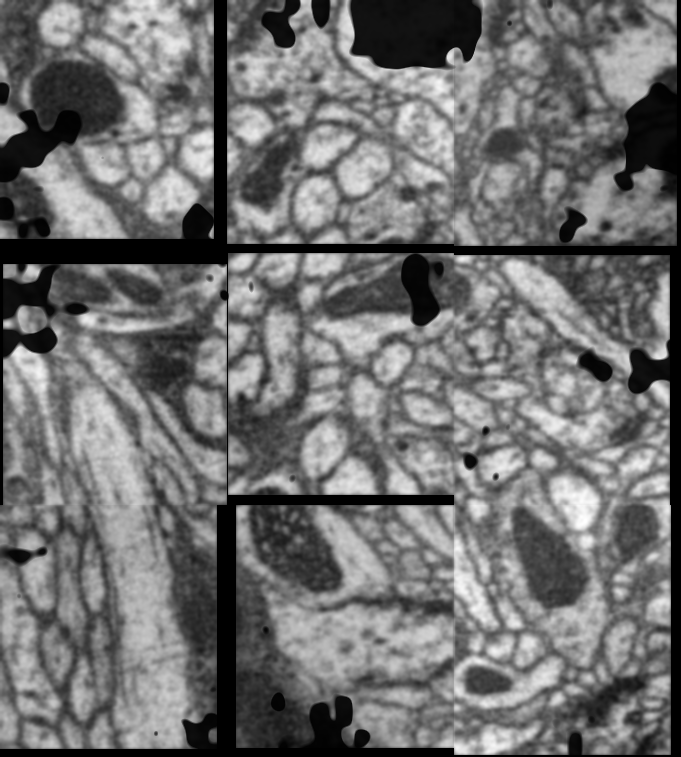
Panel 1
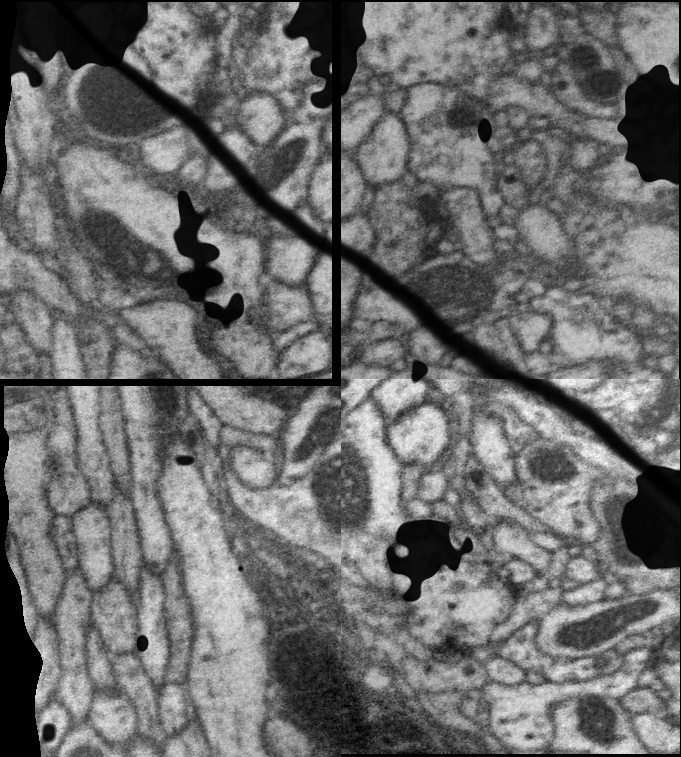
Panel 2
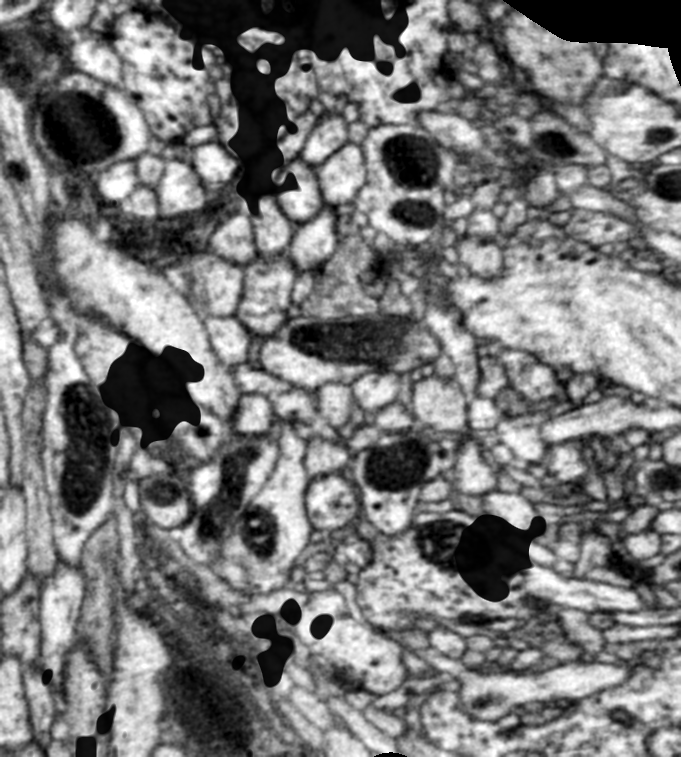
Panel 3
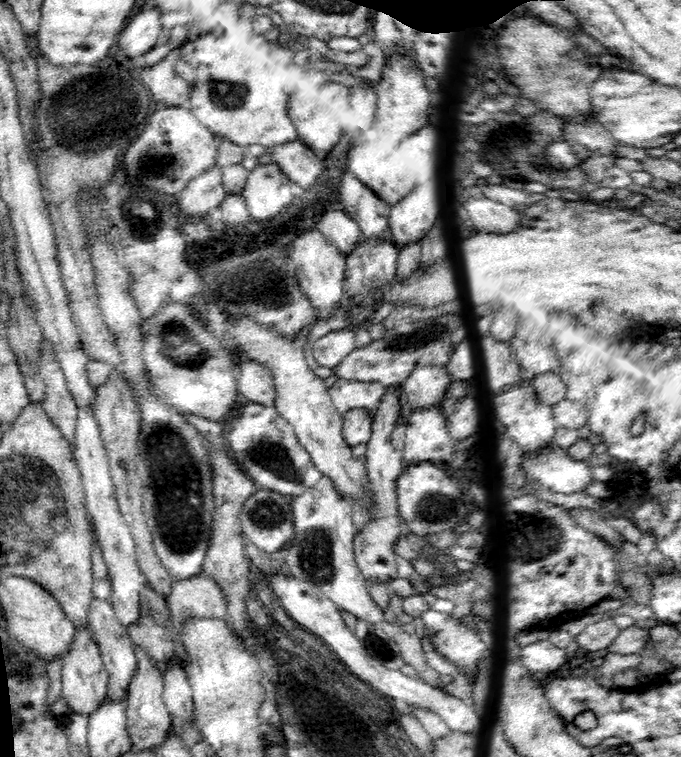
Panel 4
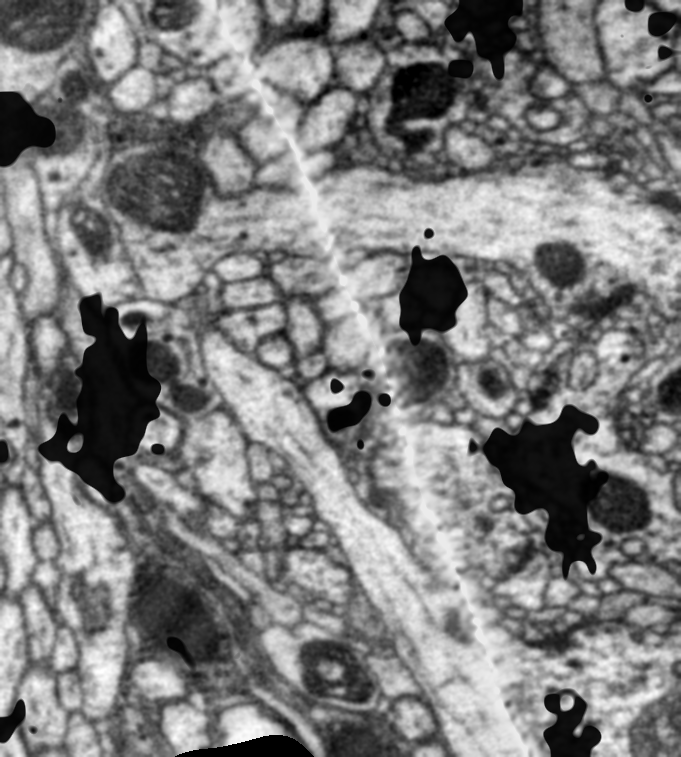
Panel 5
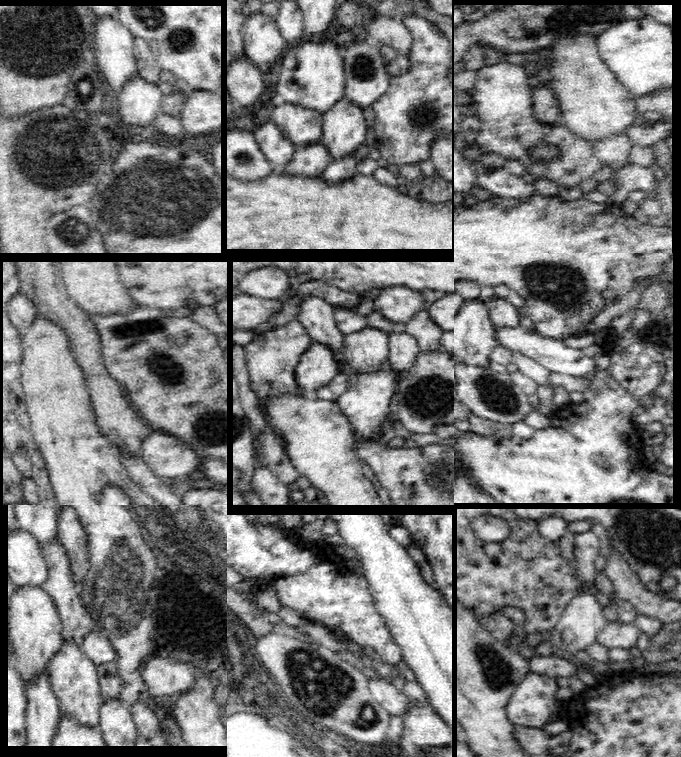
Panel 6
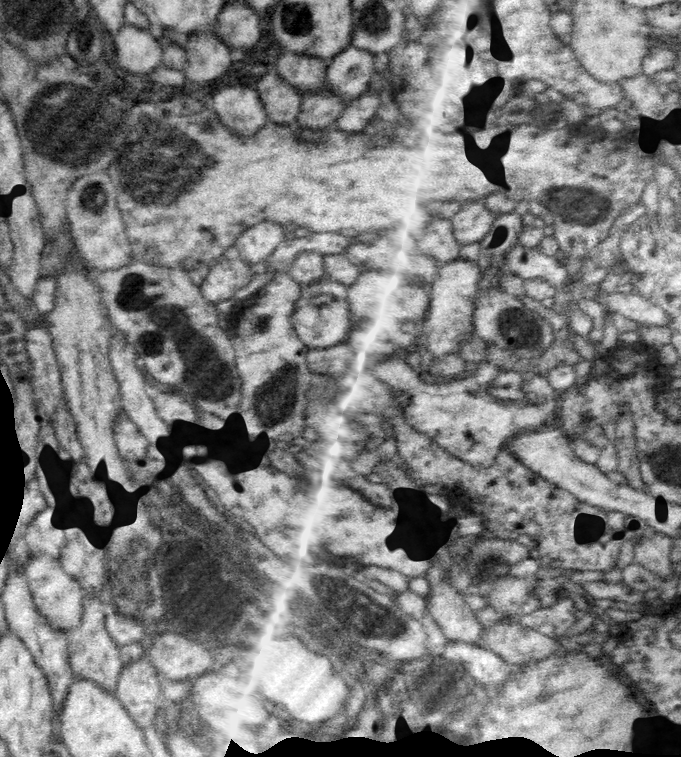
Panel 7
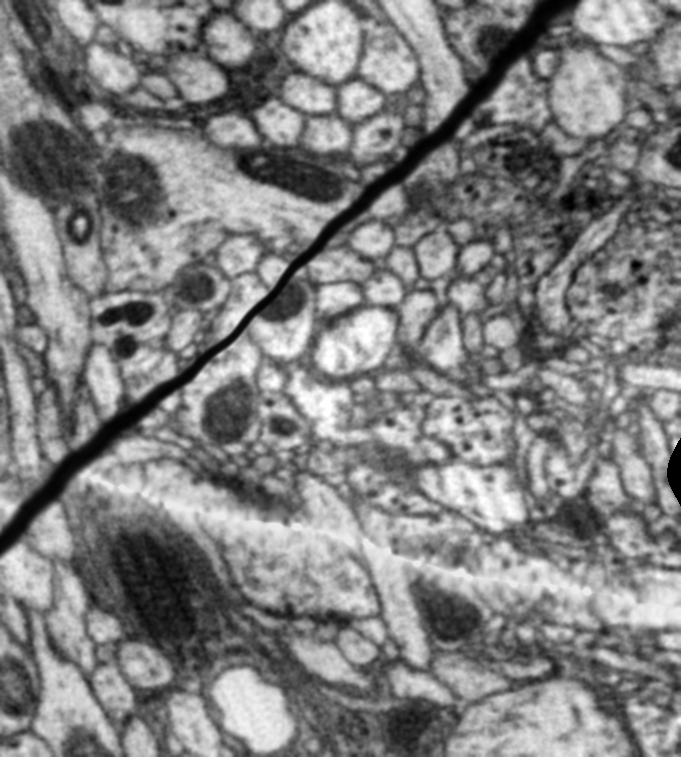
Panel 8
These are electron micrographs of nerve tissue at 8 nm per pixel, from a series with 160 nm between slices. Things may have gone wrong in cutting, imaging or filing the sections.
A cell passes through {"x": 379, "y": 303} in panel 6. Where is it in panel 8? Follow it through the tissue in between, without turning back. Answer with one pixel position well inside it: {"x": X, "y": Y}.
{"x": 374, "y": 241}

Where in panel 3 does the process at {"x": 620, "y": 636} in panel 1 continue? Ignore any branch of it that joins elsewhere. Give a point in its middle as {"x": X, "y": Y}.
{"x": 590, "y": 639}

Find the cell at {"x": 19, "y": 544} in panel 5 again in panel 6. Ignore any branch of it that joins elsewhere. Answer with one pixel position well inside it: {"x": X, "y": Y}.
{"x": 37, "y": 514}

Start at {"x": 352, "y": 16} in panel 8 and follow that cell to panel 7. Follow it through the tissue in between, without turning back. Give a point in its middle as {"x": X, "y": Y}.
{"x": 315, "y": 20}

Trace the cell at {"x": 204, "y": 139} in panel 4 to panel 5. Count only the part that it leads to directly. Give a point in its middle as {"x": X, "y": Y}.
{"x": 113, "y": 49}

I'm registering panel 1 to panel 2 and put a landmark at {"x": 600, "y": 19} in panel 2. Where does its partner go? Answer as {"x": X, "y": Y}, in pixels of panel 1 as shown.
{"x": 579, "y": 32}

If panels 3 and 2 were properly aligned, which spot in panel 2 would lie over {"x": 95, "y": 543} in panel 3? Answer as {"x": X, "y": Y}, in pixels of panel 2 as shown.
{"x": 178, "y": 508}

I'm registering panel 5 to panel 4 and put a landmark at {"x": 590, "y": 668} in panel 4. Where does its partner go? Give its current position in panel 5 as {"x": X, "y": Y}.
{"x": 502, "y": 621}

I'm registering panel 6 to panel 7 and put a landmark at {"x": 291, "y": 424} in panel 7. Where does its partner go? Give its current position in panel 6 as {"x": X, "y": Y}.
{"x": 289, "y": 462}

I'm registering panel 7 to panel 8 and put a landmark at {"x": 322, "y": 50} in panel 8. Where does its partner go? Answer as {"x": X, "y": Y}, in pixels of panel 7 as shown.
{"x": 318, "y": 3}

